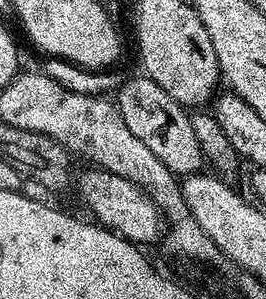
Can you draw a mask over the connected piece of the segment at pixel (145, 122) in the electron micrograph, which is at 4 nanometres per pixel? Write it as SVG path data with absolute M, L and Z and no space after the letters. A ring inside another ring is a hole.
M137 75L133 81L128 81L121 87L120 94L114 97L114 104L120 110L126 127L130 127L130 132L142 139L142 143L146 143L146 147L150 147L150 151L154 151L154 155L162 159L164 166L173 175L201 172L205 160L191 126L189 110L170 99L170 95L166 95L166 91L158 87L158 83L146 76Z

